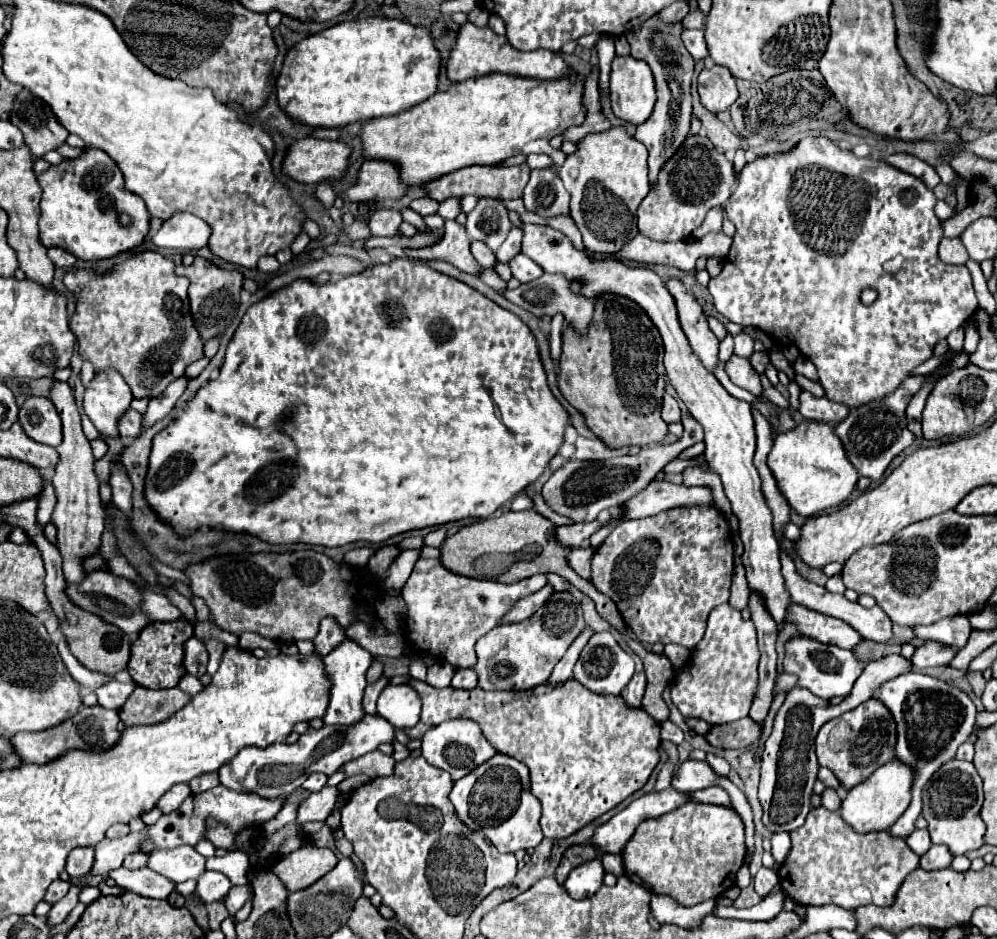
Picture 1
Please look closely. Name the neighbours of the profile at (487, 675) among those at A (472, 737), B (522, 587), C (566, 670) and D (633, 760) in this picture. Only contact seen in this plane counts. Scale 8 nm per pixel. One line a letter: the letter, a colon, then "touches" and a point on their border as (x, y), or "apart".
A: apart
B: touches (477, 640)
C: touches (565, 652)
D: touches (510, 690)

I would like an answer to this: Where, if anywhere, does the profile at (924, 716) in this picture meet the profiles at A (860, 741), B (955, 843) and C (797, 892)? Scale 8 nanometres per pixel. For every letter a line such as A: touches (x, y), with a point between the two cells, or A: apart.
A: touches (892, 720)
B: touches (928, 781)
C: touches (896, 836)

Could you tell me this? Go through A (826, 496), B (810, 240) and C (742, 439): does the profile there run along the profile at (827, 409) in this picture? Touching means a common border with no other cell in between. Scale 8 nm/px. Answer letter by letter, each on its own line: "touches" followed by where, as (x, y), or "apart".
A: touches (820, 421)
B: touches (837, 402)
C: apart

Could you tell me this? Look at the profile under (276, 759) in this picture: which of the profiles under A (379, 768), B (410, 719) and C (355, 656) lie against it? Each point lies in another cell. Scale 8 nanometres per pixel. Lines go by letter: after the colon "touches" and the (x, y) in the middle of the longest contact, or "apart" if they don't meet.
A: touches (356, 757)
B: touches (386, 720)
C: touches (345, 724)

